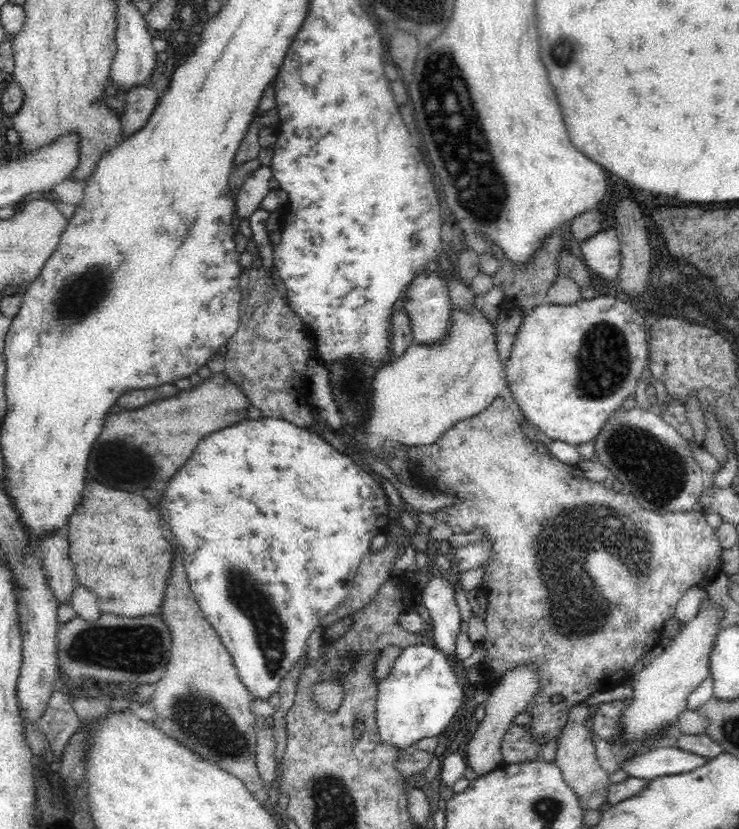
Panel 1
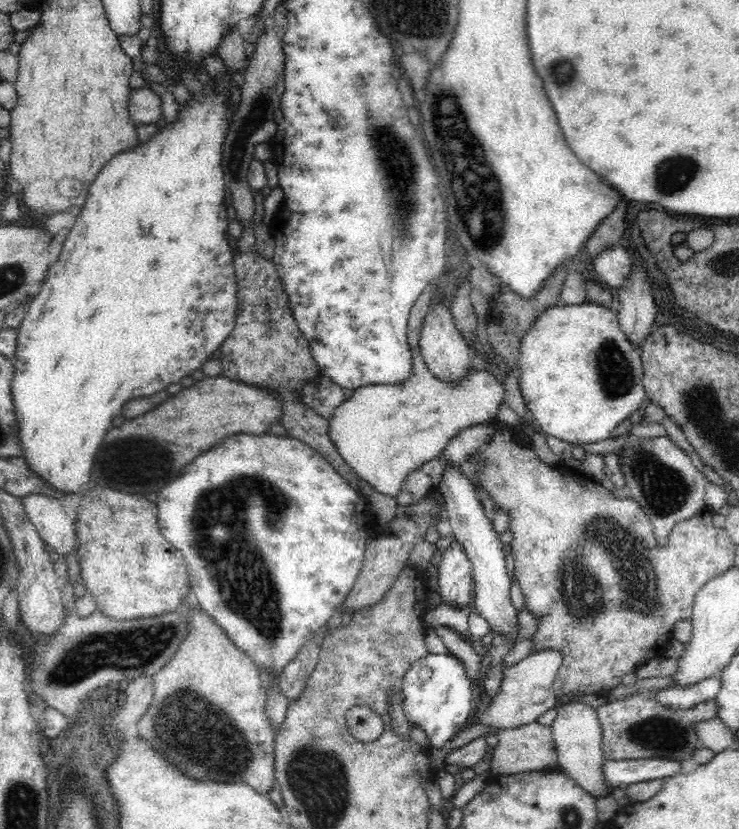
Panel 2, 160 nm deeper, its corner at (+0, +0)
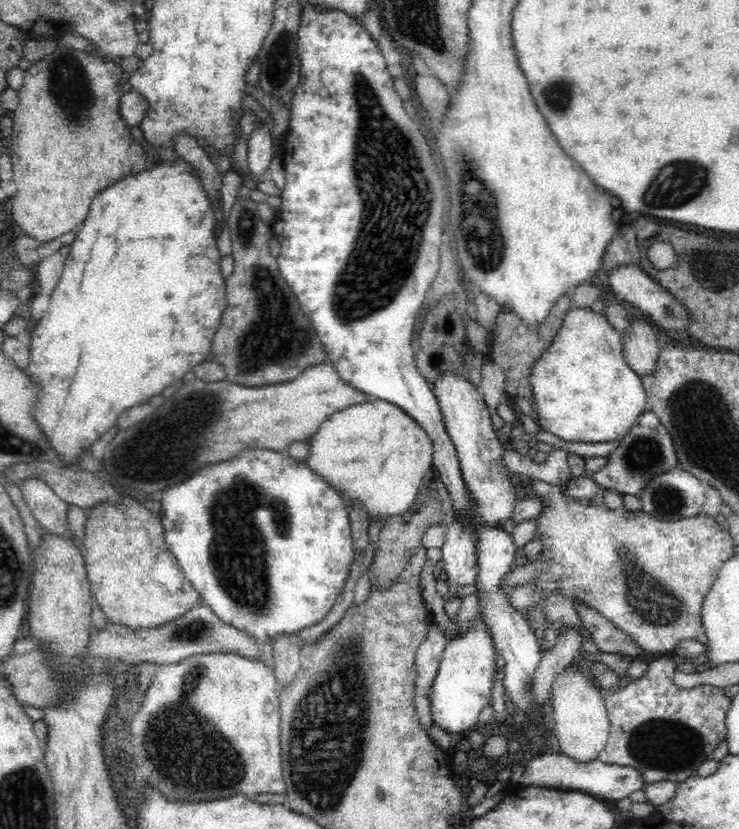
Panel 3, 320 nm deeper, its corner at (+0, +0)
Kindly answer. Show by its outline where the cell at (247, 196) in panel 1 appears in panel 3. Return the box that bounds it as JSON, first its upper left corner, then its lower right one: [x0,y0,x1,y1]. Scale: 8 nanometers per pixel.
[247,123,275,176]

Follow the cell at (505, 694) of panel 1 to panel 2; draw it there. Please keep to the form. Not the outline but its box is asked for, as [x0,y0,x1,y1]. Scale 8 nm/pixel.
[476,650,563,731]

